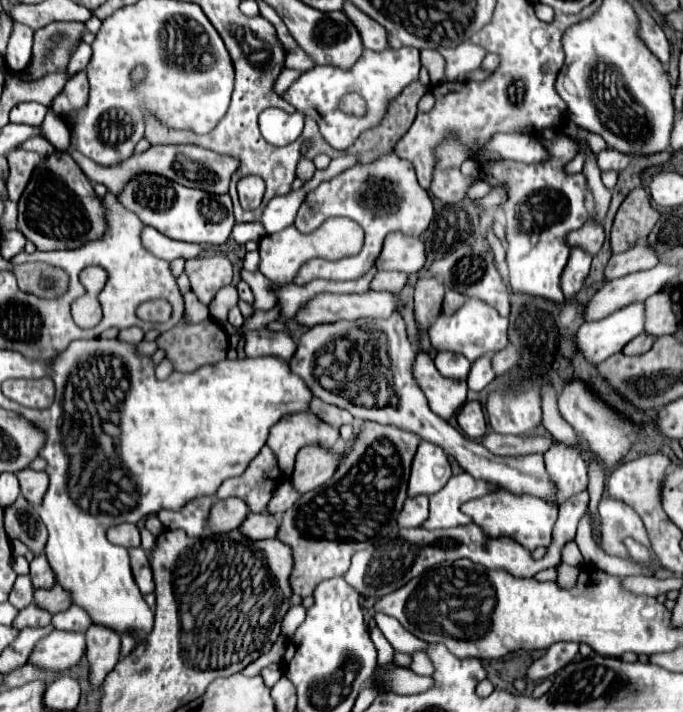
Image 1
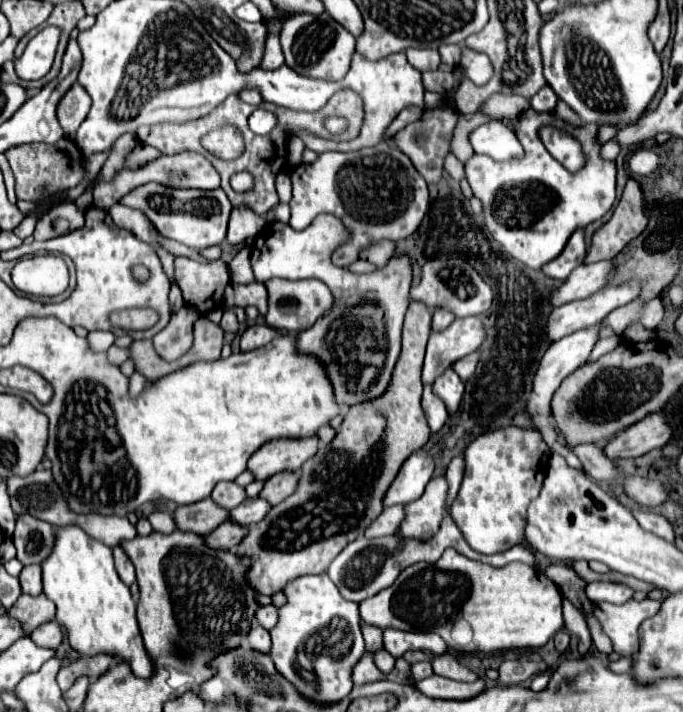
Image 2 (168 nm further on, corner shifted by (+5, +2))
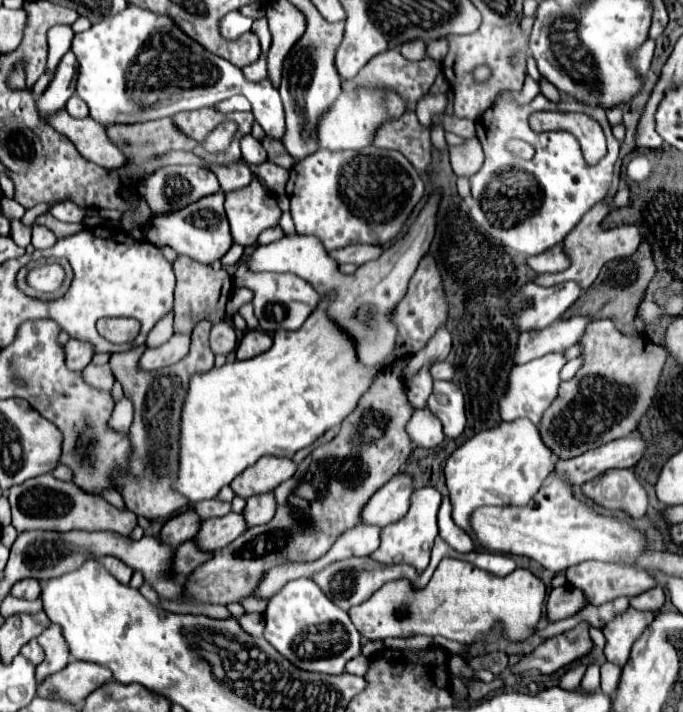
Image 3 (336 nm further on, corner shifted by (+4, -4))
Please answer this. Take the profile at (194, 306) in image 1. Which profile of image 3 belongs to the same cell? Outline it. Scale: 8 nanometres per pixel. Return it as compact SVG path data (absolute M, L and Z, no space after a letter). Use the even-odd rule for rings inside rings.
M175 333L165 345L147 349L141 357L141 369L153 371L153 369L161 369L181 361L189 353L189 341L191 341L191 335Z

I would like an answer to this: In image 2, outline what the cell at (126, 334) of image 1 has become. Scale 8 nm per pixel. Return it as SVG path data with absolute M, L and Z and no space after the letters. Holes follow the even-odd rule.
M90 331L86 339L88 339L88 345L92 347L92 351L104 353L114 343L116 337L110 331Z

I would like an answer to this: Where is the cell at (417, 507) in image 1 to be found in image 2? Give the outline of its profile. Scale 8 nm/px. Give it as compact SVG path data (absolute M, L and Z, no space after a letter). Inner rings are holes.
M402 505L388 507L376 517L372 527L368 527L368 531L364 533L364 537L374 539L374 537L384 537L384 535L394 535L398 531L402 519L404 519L404 507Z

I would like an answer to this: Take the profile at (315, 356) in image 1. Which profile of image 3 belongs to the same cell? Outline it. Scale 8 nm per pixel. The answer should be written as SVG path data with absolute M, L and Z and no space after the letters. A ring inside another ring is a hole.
M431 197L417 221L411 225L409 233L387 247L381 259L361 265L353 275L343 275L339 263L325 253L325 247L317 237L285 235L279 241L257 247L249 257L249 269L253 271L273 271L273 273L295 273L309 281L313 289L327 301L327 315L337 327L349 335L355 343L357 359L365 367L383 369L395 357L397 325L393 323L393 313L397 303L405 297L409 279L417 271L419 261L429 251L431 239L435 235L435 211L437 197Z

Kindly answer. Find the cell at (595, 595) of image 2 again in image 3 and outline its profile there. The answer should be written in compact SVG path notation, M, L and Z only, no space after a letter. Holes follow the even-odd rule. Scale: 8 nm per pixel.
M573 585L557 587L549 593L547 617L551 621L559 621L559 619L577 615L587 605L589 605L589 601L585 601L585 593L581 593L581 589L575 589Z

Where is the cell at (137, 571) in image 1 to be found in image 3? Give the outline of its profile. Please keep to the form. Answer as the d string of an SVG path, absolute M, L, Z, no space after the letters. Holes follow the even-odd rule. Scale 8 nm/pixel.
M101 557L99 563L101 563L105 569L109 569L109 573L111 573L119 583L127 585L127 583L131 581L133 571L131 571L123 561L119 561L117 557Z

